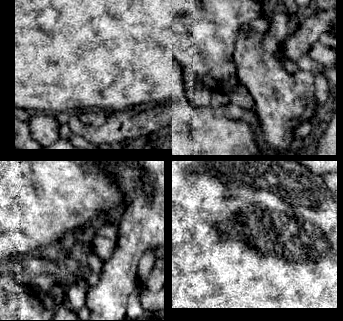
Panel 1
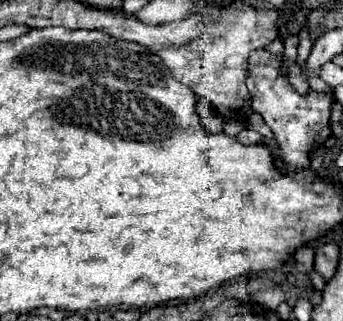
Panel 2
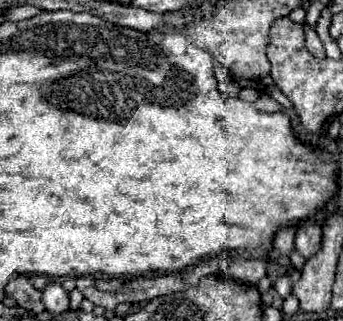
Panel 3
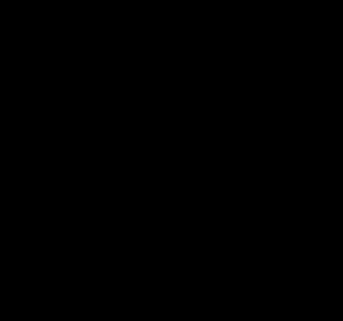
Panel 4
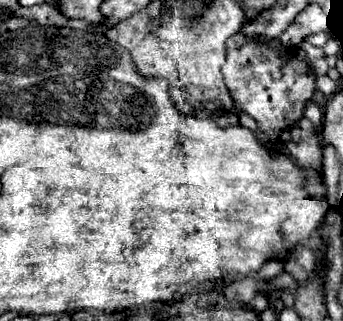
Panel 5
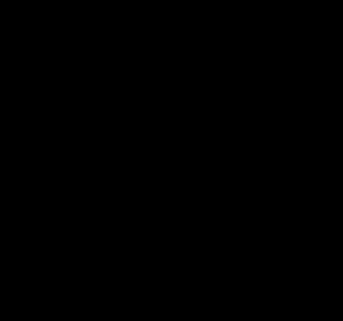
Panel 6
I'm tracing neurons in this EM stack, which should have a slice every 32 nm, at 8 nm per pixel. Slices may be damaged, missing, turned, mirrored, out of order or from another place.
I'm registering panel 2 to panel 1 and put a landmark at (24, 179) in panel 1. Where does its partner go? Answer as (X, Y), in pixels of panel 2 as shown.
(244, 198)

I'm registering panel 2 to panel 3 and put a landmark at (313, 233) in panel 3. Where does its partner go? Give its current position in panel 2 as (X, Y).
(330, 256)

